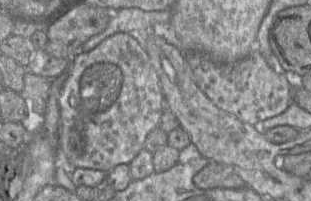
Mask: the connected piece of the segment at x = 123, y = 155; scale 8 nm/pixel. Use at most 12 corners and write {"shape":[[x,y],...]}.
{"shape":[[116,33],[69,61],[59,150],[130,164],[165,107],[150,57]]}

